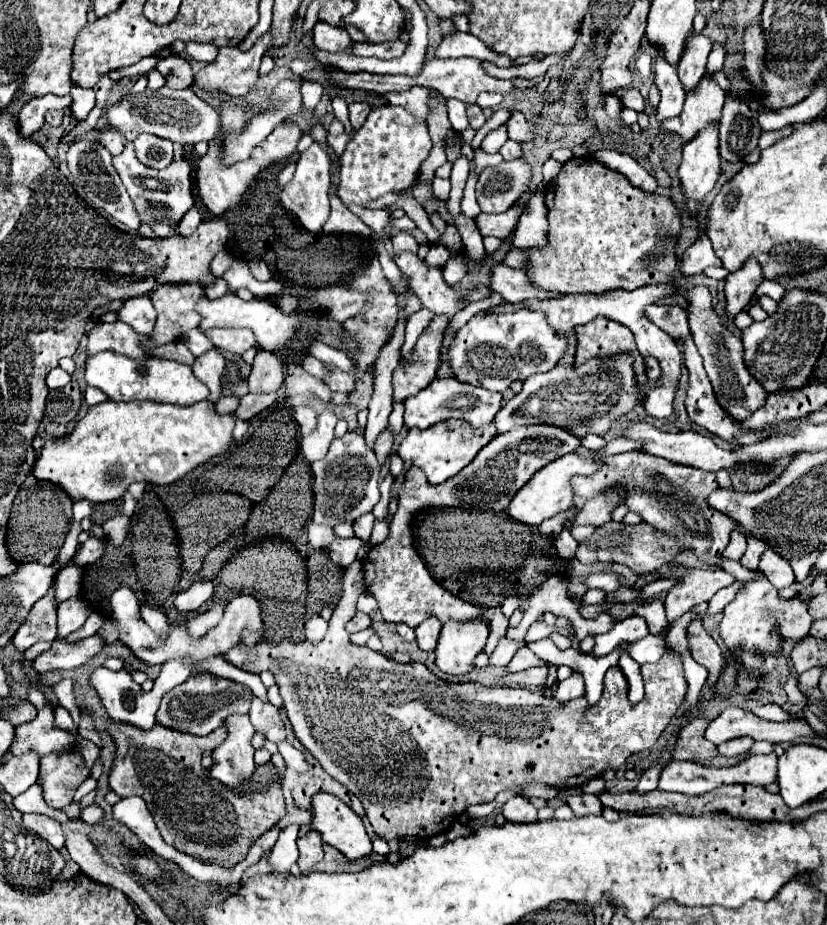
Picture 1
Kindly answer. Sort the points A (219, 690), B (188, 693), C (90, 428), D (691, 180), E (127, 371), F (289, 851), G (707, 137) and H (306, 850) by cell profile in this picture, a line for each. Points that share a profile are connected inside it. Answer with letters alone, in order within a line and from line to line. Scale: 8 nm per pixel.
A B
C
D G
E
F
H

